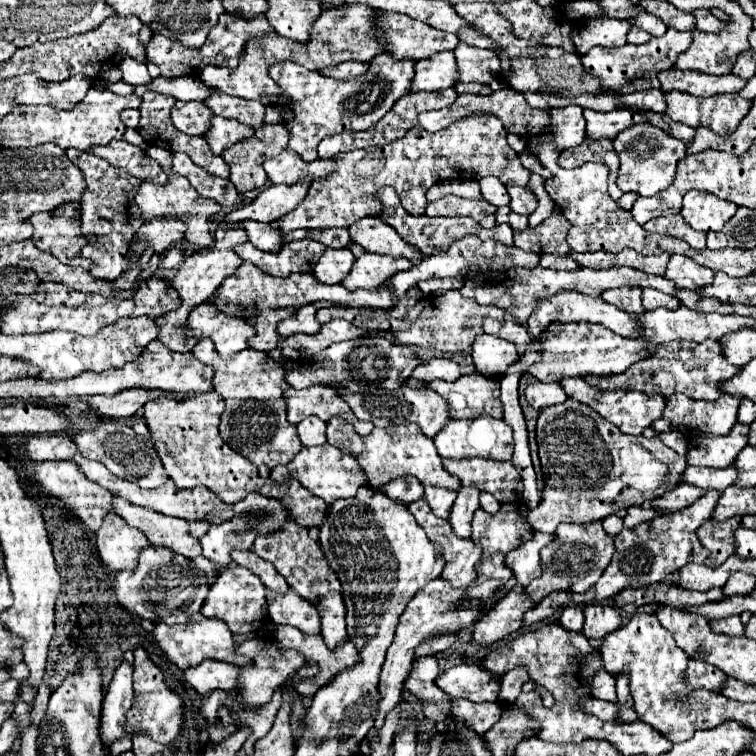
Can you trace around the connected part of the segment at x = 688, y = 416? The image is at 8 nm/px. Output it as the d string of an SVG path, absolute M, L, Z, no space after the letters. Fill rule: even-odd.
M724 394L720 396L720 400L692 400L688 396L668 396L666 398L666 408L662 412L662 418L668 420L672 424L672 428L676 428L684 435L689 435L688 440L693 435L698 434L718 434L724 436L732 430L732 426L736 424L736 412L738 412L738 404L740 404L740 396L732 396L732 394Z

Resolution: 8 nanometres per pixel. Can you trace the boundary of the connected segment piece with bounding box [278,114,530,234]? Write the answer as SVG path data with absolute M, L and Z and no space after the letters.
M472 114L434 134L414 126L404 138L390 142L384 148L372 146L352 150L336 156L334 162L336 172L324 180L312 182L306 198L290 214L278 220L284 234L296 228L348 228L364 216L380 216L382 206L380 200L376 200L376 192L384 186L396 190L408 214L420 216L428 206L426 190L440 180L496 176L506 186L526 186L530 180L530 172L520 164L518 154L506 142L502 122L496 116L486 114Z

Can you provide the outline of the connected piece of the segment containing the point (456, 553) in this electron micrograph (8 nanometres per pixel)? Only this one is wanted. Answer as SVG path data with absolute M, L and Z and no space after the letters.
M418 500L418 502L412 502L408 504L408 510L414 514L416 522L426 530L428 538L432 540L436 552L440 554L440 558L444 558L446 566L444 566L444 572L442 572L442 578L448 580L454 588L466 588L470 586L474 580L476 580L476 564L480 562L480 556L482 556L482 550L480 546L476 546L472 540L462 540L458 538L454 532L452 532L452 526L448 520L442 520L438 516L434 516L434 512L428 508L428 504L424 504L424 500Z

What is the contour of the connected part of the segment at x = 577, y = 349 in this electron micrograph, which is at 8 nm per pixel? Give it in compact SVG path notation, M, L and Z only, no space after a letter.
M570 322L570 324L550 324L540 334L540 352L542 360L532 364L524 374L534 376L540 382L560 382L568 376L580 376L596 374L596 376L608 376L608 374L620 374L626 368L630 368L634 362L644 360L650 356L648 346L644 338L640 340L628 340L624 336L618 336L610 332L608 328L602 328L600 324L584 324L584 322Z

